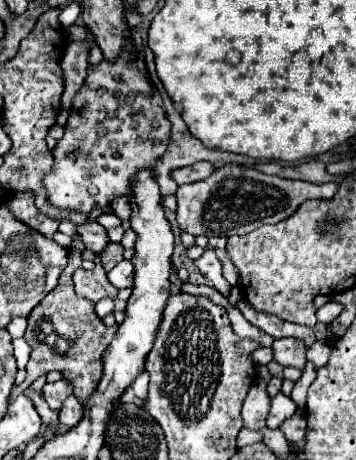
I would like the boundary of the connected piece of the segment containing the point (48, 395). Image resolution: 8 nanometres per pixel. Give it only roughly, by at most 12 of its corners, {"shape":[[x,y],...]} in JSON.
{"shape":[[65,380],[47,382],[43,396],[51,410],[61,410],[73,388]]}

